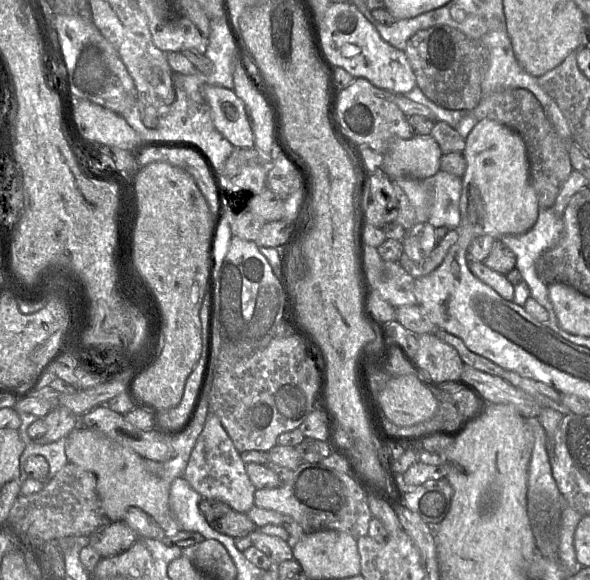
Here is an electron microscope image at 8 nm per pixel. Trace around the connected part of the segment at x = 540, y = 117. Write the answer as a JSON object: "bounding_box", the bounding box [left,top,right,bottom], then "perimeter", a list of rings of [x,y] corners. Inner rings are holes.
{"bounding_box":[467,88,574,208],"perimeter":[[[522,88],[505,89],[481,97],[478,105],[467,111],[478,121],[493,120],[515,130],[524,140],[530,169],[530,180],[536,192],[539,208],[552,208],[563,183],[574,170],[568,146],[555,133],[543,107],[536,97]]]}

